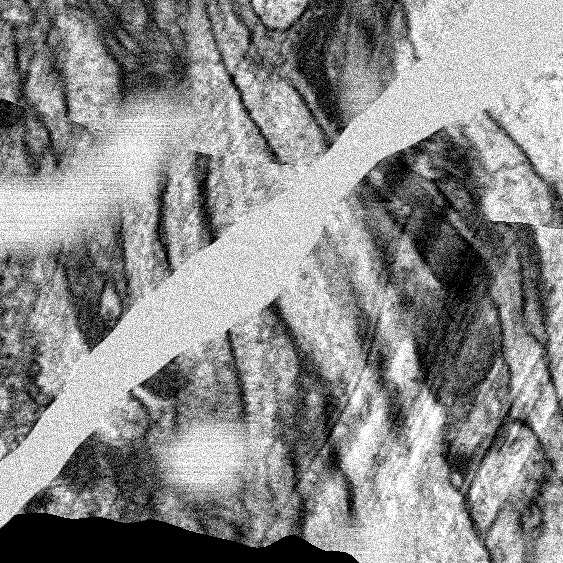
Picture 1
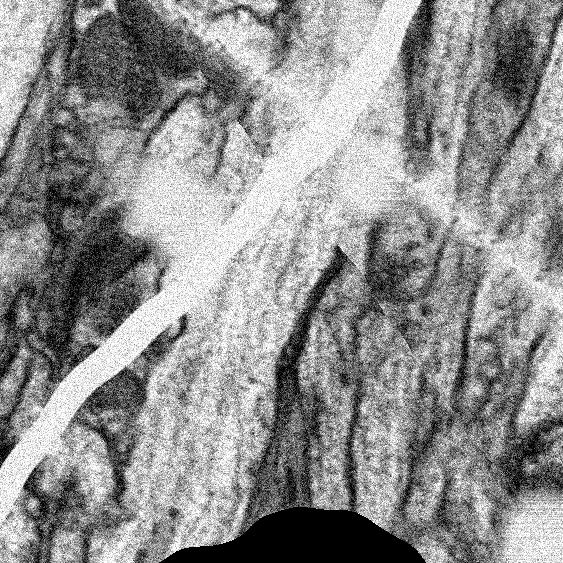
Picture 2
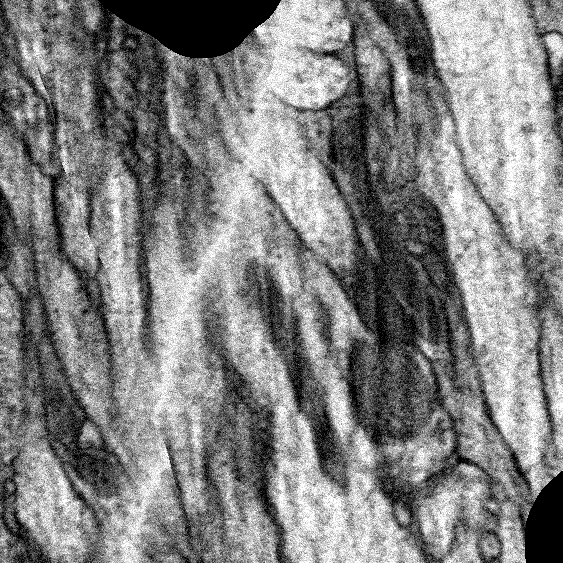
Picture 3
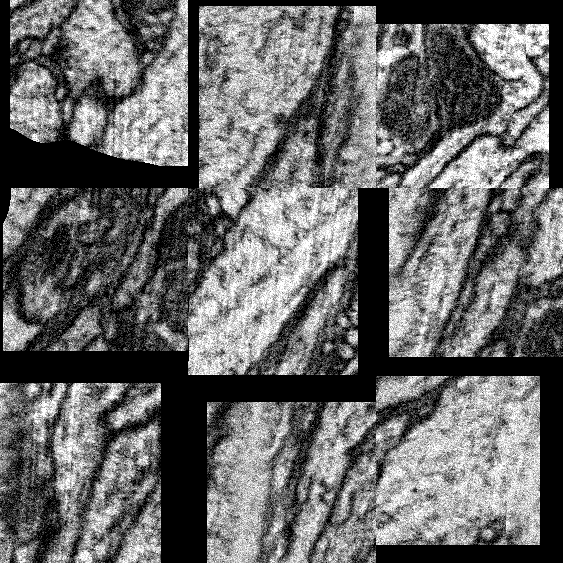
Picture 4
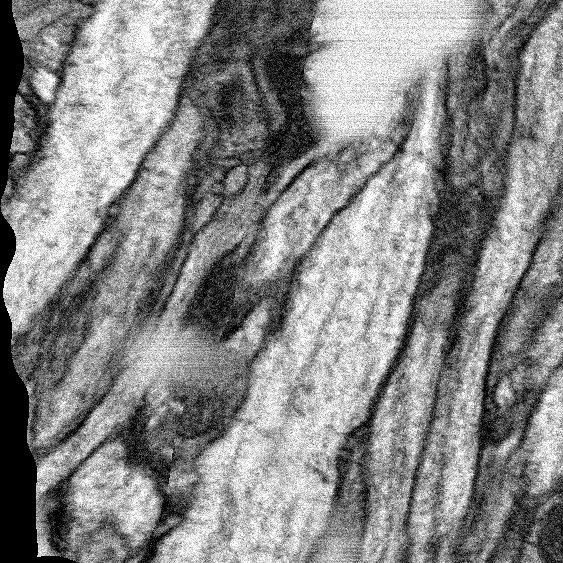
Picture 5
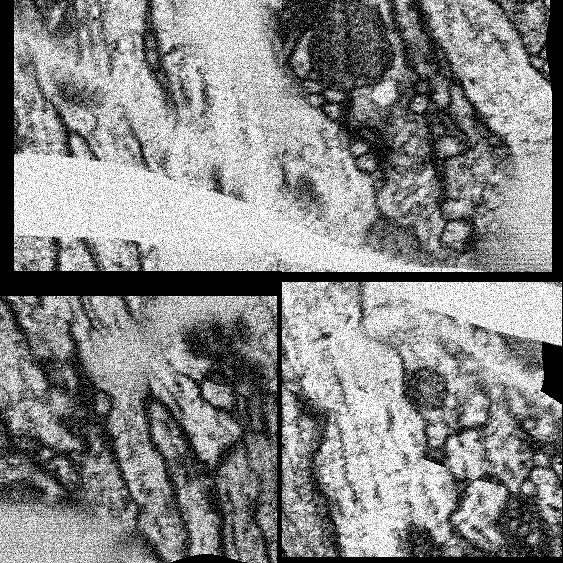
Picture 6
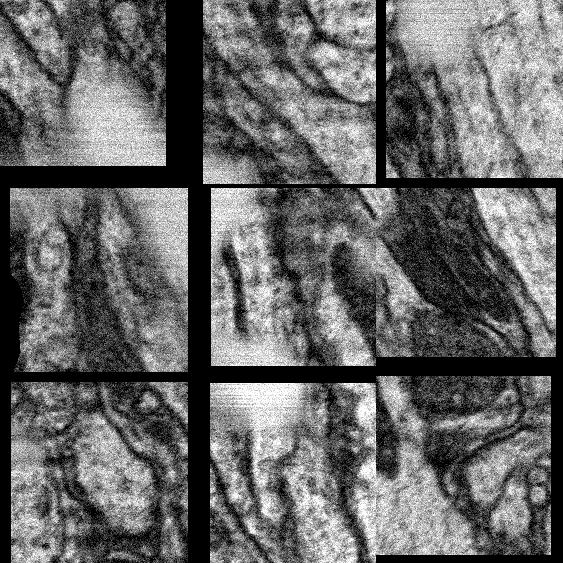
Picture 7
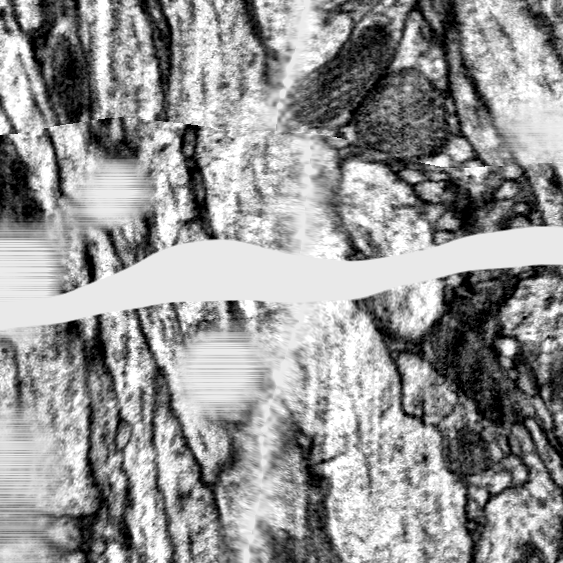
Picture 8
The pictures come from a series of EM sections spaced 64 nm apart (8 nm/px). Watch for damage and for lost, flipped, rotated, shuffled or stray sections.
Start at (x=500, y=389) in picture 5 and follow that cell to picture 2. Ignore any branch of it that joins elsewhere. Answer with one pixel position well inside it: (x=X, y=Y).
(x=489, y=371)

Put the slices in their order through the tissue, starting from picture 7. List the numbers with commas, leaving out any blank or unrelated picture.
7, 3, 1, 5, 4, 2, 8, 6

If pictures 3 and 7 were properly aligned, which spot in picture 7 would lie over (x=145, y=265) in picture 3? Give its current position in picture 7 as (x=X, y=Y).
(x=231, y=247)

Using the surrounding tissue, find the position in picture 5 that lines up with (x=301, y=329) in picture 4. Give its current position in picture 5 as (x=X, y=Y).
(x=158, y=166)

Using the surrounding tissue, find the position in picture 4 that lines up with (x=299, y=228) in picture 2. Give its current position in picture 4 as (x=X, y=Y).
(x=520, y=446)

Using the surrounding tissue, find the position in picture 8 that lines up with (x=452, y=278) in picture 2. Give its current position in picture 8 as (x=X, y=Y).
(x=167, y=334)

